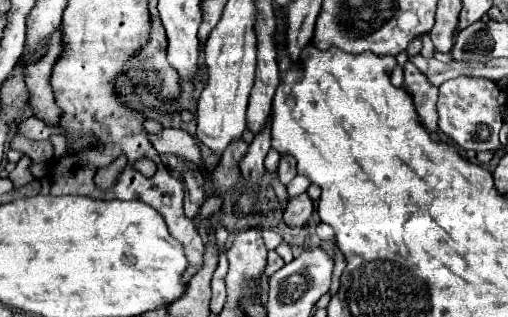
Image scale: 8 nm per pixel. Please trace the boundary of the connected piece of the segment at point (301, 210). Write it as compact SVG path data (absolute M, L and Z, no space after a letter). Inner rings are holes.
M304 192L304 194L288 200L288 206L286 206L286 212L284 212L284 222L290 228L304 228L308 224L308 218L312 216L312 212L314 212L312 200Z

